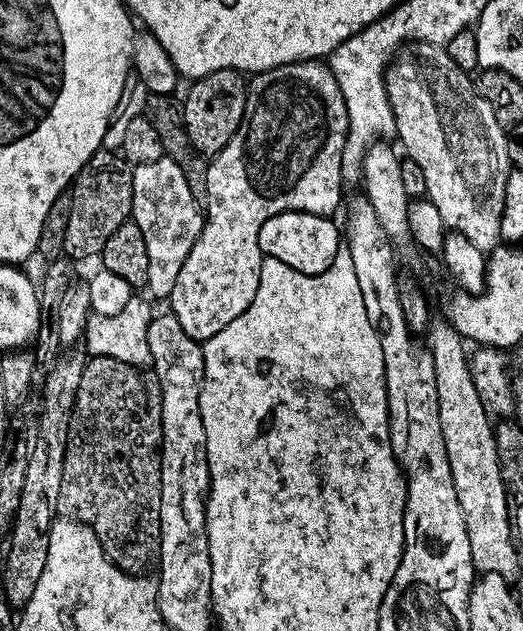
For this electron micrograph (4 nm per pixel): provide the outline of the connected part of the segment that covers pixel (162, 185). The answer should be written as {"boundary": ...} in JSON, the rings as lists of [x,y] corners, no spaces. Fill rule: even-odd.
{"boundary":[[[170,157],[147,164],[137,164],[131,172],[133,177],[133,205],[131,219],[141,229],[145,237],[145,249],[149,249],[149,281],[145,291],[152,300],[166,300],[173,293],[173,285],[177,285],[177,273],[181,273],[181,265],[185,265],[185,257],[189,257],[189,249],[197,241],[203,228],[205,218],[201,203],[195,200],[191,192],[191,183],[179,163]]]}

